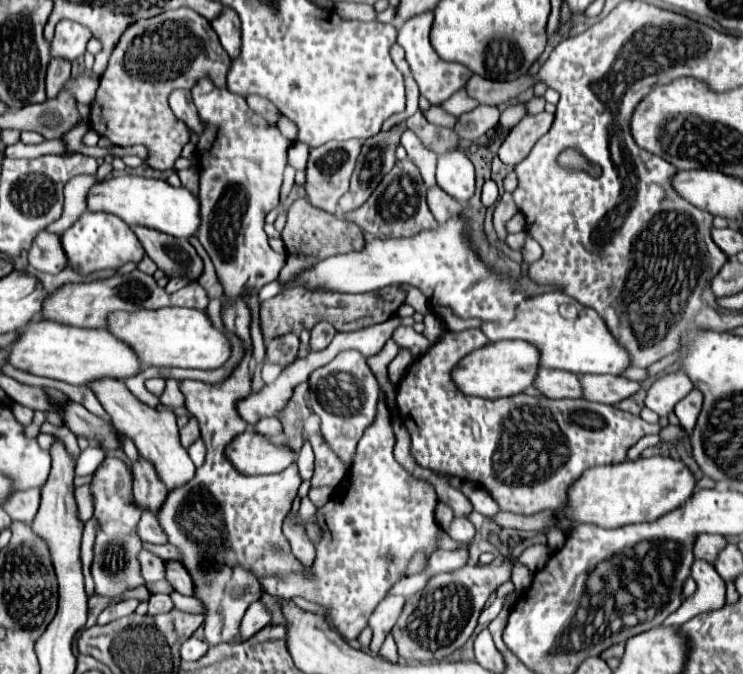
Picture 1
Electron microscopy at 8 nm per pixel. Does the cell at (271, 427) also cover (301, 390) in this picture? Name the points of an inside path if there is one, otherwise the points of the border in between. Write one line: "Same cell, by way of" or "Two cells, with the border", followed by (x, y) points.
Two cells, with the border (277, 418), (280, 420), (280, 423), (283, 427), (282, 436), (278, 440)

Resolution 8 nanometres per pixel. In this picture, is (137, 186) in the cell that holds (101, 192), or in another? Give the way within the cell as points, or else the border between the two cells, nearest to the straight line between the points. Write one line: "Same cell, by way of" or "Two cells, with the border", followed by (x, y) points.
Same cell, by way of (120, 198)

